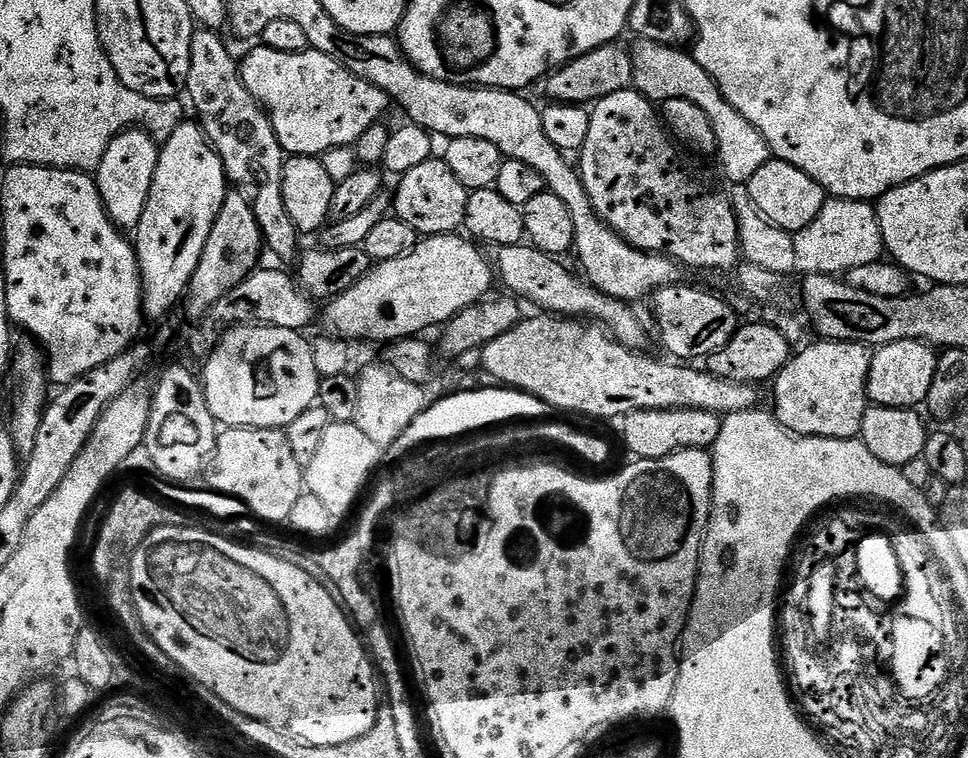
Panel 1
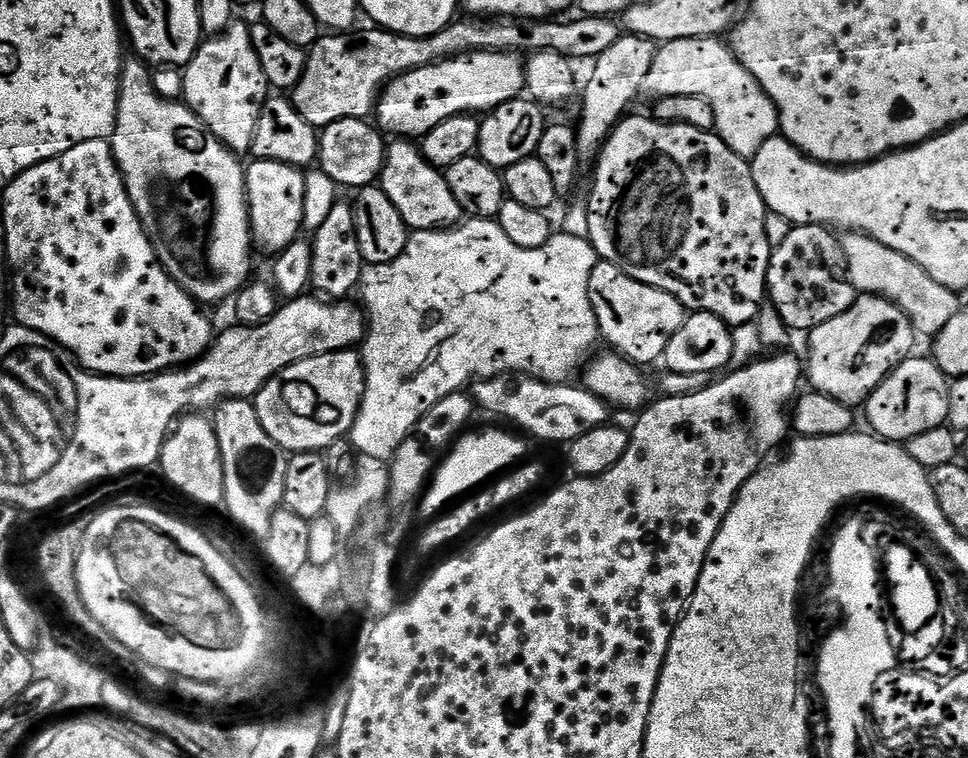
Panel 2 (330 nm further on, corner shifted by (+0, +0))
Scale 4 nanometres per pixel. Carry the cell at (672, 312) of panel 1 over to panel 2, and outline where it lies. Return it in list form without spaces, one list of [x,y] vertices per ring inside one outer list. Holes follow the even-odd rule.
[[[598,262],[590,274],[590,302],[594,306],[600,336],[626,360],[637,366],[652,364],[663,357],[666,342],[678,334],[686,315],[686,309],[674,294],[646,286],[627,276],[616,264]]]

